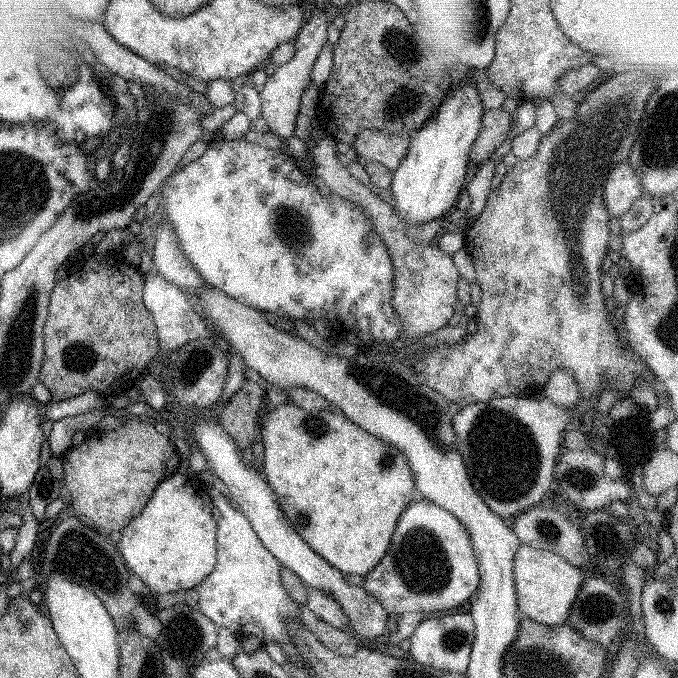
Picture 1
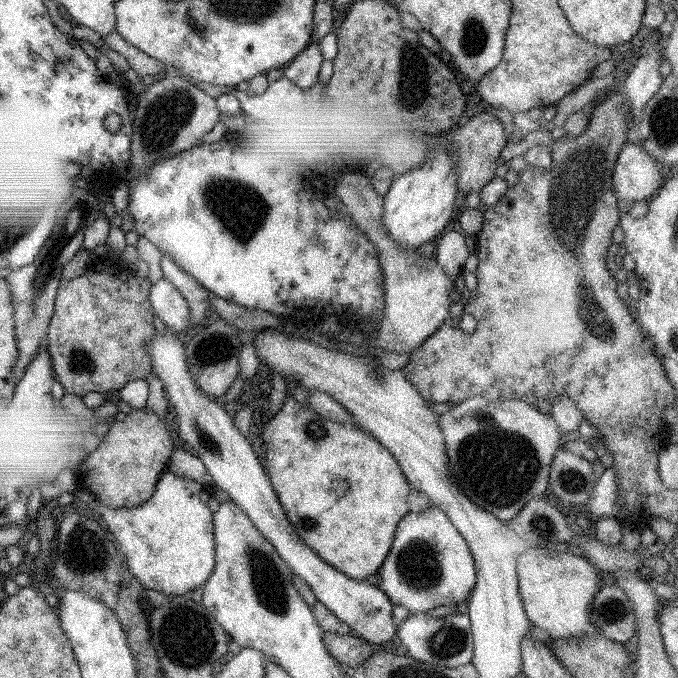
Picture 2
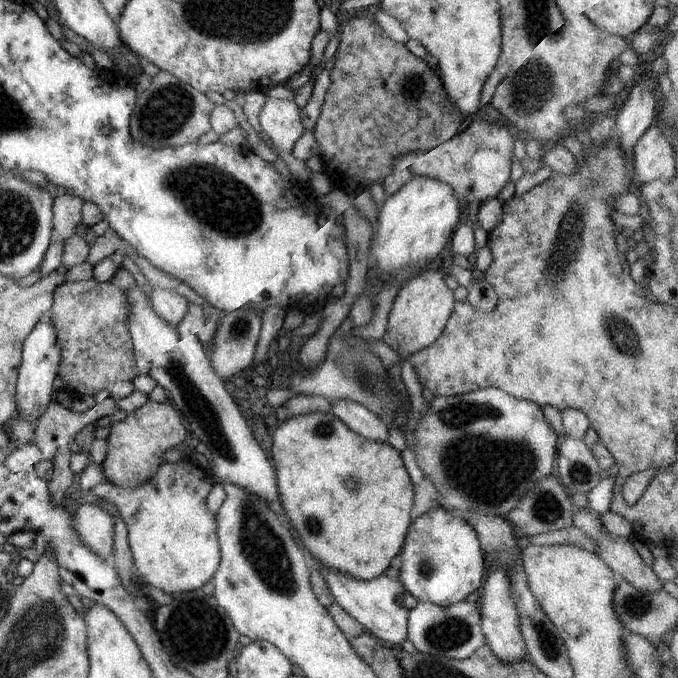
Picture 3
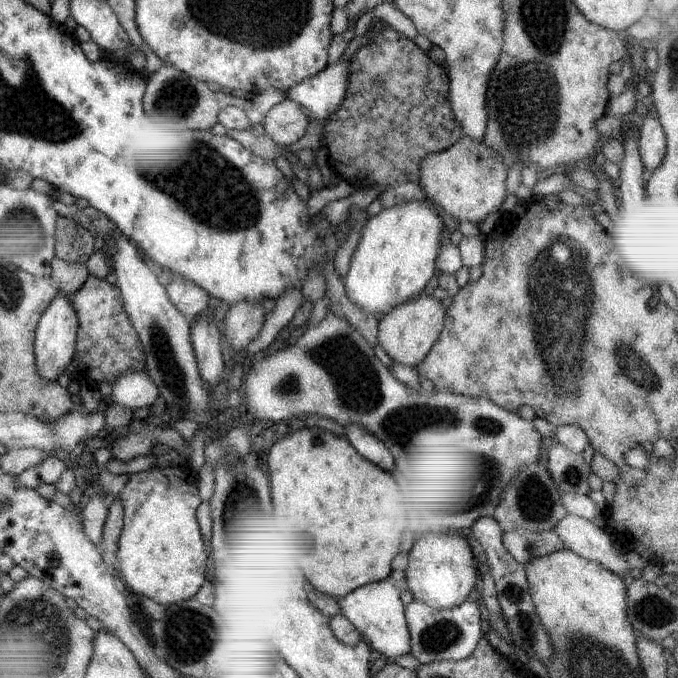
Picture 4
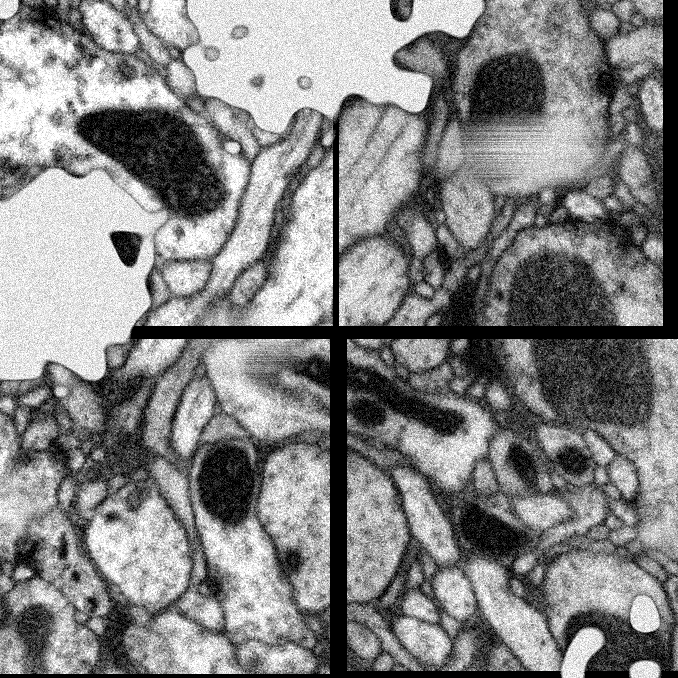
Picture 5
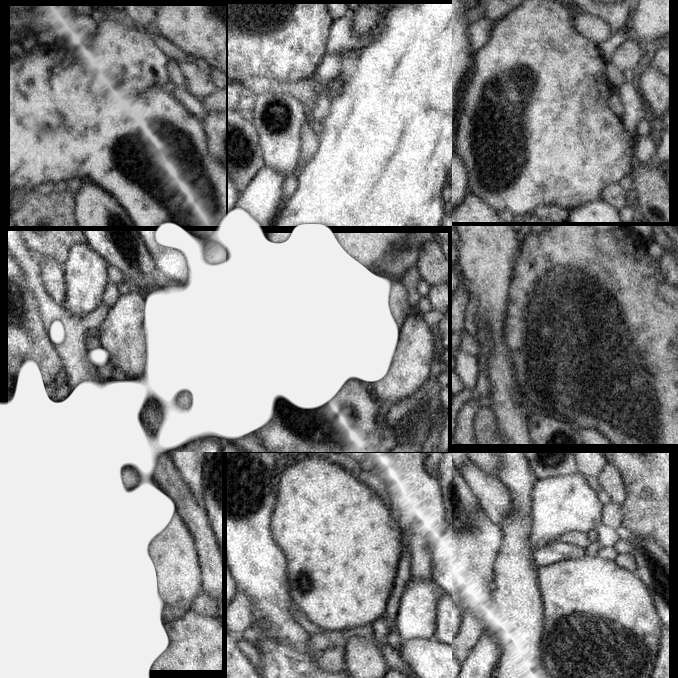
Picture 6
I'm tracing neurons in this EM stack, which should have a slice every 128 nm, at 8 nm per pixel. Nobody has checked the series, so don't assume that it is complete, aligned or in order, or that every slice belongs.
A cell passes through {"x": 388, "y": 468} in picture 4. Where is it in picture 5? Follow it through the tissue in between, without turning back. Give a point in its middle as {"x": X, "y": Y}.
{"x": 434, "y": 534}

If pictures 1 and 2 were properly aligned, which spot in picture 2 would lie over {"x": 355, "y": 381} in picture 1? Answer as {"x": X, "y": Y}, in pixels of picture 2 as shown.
{"x": 355, "y": 381}

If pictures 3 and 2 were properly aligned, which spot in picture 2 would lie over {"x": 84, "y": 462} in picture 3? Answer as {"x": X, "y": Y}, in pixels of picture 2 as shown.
{"x": 77, "y": 468}

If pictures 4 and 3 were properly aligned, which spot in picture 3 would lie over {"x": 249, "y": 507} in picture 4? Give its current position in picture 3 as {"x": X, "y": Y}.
{"x": 256, "y": 501}

